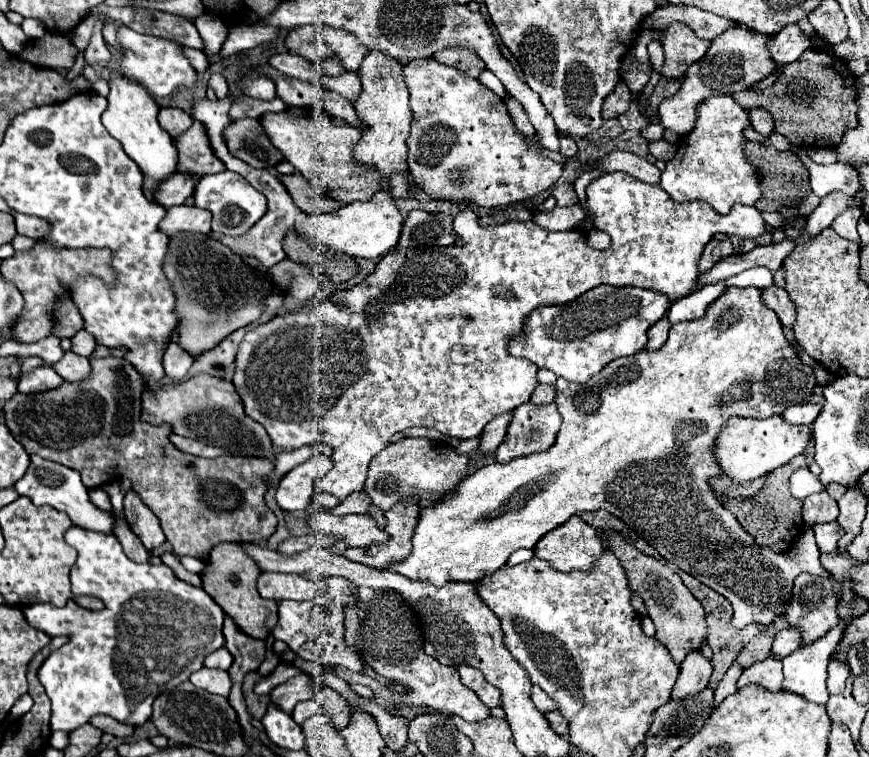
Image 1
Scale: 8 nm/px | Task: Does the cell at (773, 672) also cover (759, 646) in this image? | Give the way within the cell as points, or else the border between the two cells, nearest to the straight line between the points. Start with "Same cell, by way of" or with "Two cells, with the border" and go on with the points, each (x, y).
Two cells, with the border (744, 669), (747, 669), (749, 668), (749, 666), (752, 666), (755, 662), (760, 662), (761, 660), (767, 658), (767, 656), (772, 655)

